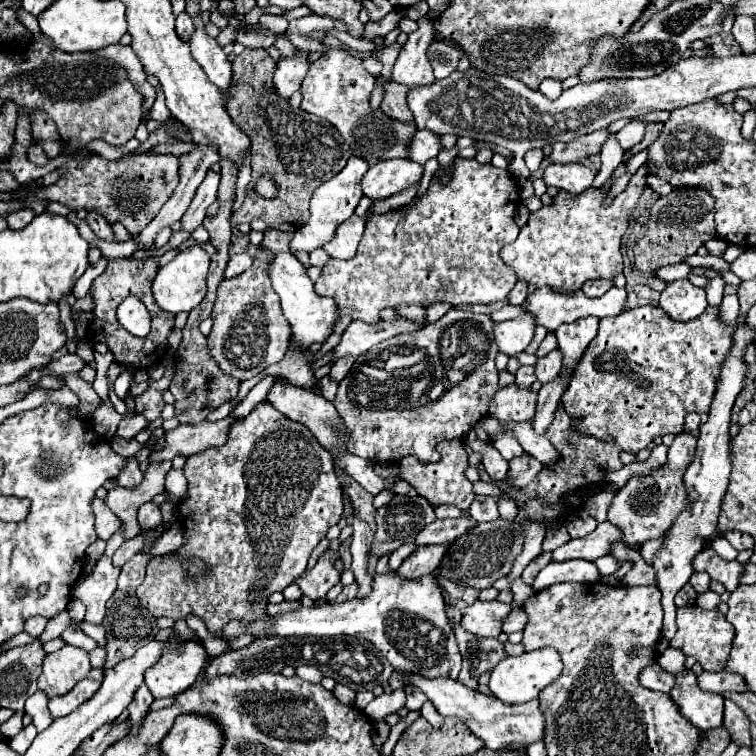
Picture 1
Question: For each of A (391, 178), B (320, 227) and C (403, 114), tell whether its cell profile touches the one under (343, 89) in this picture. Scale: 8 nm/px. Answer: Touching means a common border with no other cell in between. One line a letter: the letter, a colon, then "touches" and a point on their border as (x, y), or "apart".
A: touches (389, 159)
B: touches (362, 159)
C: touches (393, 117)

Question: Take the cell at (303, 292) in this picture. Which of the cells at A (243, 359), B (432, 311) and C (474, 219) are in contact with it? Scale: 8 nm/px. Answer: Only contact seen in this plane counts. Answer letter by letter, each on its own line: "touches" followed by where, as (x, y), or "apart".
A: touches (285, 322)
B: apart
C: touches (327, 295)

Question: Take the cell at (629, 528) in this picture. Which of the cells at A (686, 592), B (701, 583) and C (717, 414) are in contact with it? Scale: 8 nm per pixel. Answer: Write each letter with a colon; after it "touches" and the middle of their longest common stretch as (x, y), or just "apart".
A: apart
B: apart
C: touches (685, 489)

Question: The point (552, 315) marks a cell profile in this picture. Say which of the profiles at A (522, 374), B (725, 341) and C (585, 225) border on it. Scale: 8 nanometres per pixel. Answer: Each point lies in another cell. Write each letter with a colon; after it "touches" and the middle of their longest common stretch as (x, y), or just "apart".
A: apart
B: touches (613, 315)
C: touches (559, 288)

